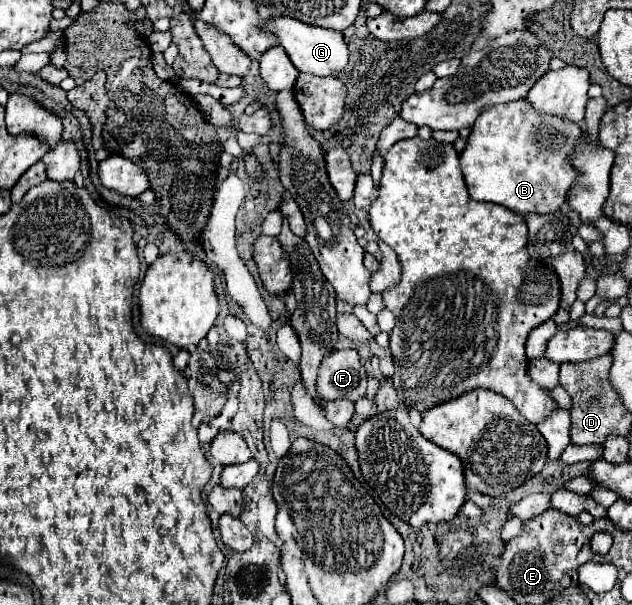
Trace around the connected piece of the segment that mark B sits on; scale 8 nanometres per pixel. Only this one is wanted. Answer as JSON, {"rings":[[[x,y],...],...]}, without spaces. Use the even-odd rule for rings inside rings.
{"rings":[[[527,99],[483,109],[461,153],[461,169],[469,195],[475,201],[505,205],[521,215],[557,211],[579,179],[577,169],[567,159],[573,155],[581,133],[581,125],[559,119],[557,115],[537,113]]]}

